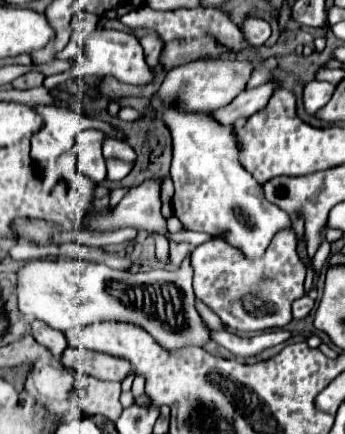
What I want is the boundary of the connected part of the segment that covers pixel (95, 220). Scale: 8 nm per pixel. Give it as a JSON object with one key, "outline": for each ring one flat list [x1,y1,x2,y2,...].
{"outline":[[151,178,131,188,115,210,89,216,81,222,81,228,89,230,115,230,123,226,135,226,153,234,167,236,165,218,161,216,161,184,163,178]]}

